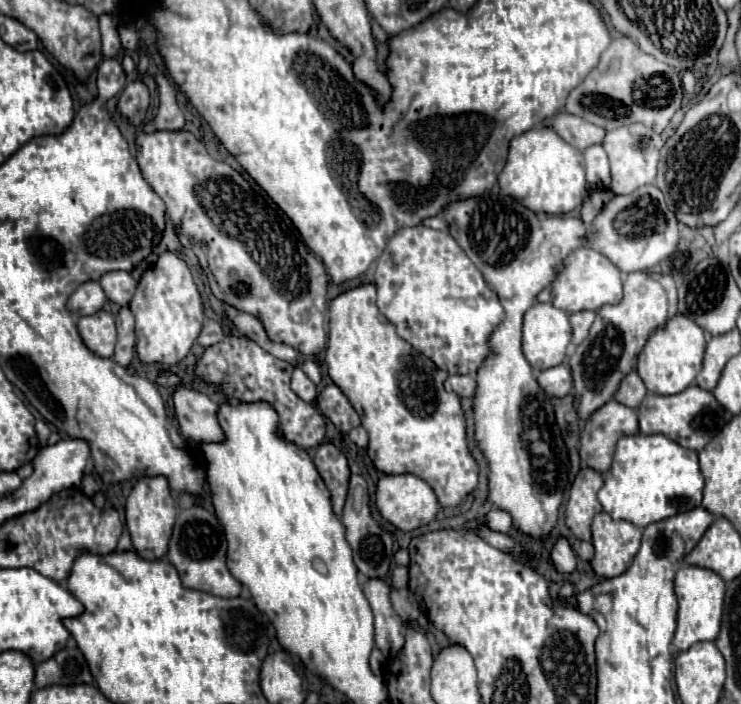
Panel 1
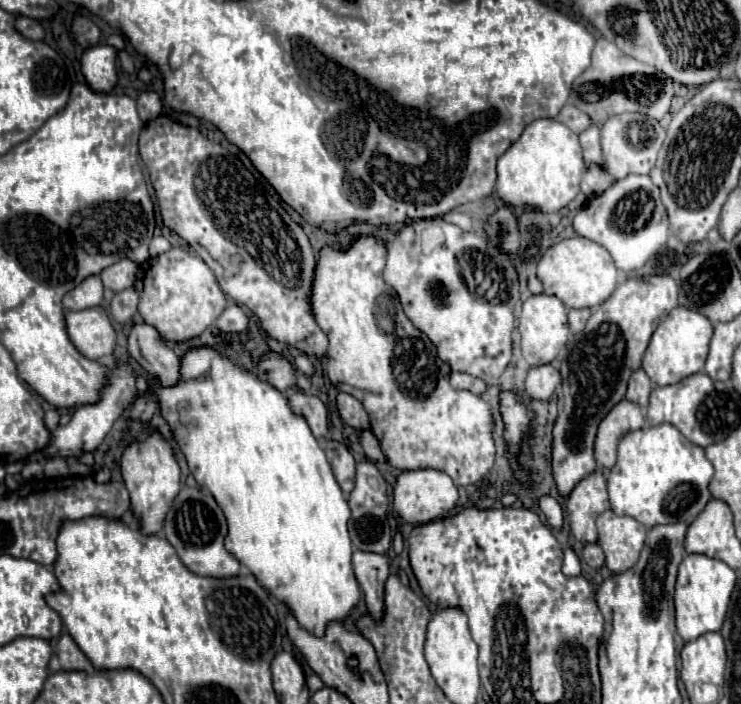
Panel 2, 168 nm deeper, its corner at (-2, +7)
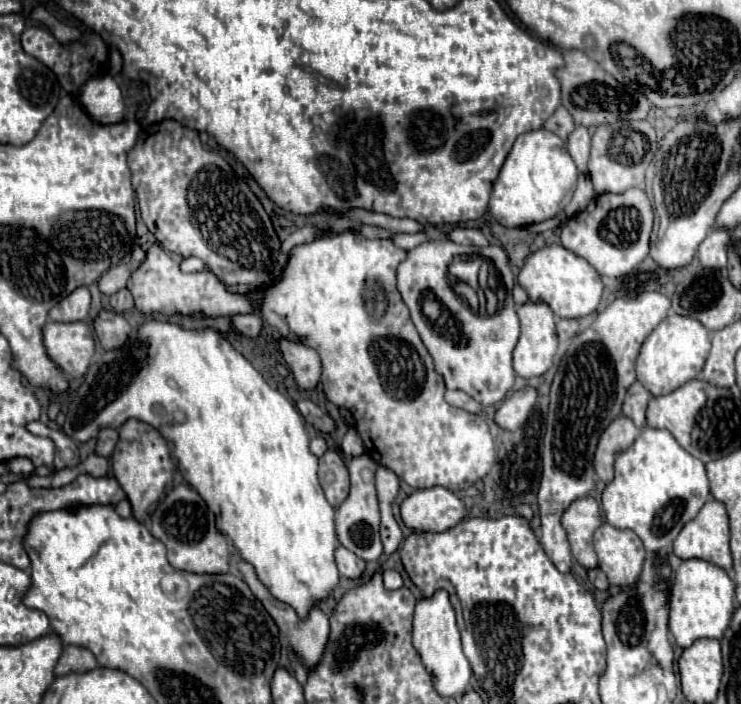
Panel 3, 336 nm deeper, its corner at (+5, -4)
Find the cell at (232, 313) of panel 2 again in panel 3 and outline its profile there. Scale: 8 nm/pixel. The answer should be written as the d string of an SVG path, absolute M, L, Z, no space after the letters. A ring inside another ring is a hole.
M235 315L233 327L247 337L259 337L263 329L263 319L259 315Z

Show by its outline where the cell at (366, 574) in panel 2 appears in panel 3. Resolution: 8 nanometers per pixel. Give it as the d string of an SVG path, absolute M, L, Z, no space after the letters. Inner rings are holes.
M343 545L335 547L335 563L337 563L339 573L349 579L357 579L365 571L365 561L359 559L357 555L353 555L353 551L345 549Z

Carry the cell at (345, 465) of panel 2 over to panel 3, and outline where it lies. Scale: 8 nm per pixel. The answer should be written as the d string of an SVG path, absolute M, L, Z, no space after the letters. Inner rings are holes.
M327 451L319 459L319 479L325 489L325 497L337 509L349 495L349 473L337 451Z

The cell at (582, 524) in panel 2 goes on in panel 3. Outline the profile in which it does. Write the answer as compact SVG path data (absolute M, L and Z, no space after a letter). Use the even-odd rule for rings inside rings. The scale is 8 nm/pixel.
M581 497L569 505L561 519L569 543L573 559L585 569L597 567L597 555L593 551L593 533L601 525L599 503L593 497Z

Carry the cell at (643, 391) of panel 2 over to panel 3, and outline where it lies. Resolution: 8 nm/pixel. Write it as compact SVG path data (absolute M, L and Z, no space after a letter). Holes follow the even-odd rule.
M635 381L627 391L627 397L625 397L625 403L623 403L623 413L629 419L633 419L633 423L637 427L645 425L645 411L647 411L649 399L651 399L651 393L645 391L645 387L639 381Z

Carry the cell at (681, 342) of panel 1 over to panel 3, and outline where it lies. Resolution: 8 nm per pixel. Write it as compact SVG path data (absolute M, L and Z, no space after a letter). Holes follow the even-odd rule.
M669 315L641 345L637 357L637 381L655 397L667 395L689 379L697 379L701 375L711 345L711 333L703 327L703 323L697 323L697 319L689 319L685 315Z

